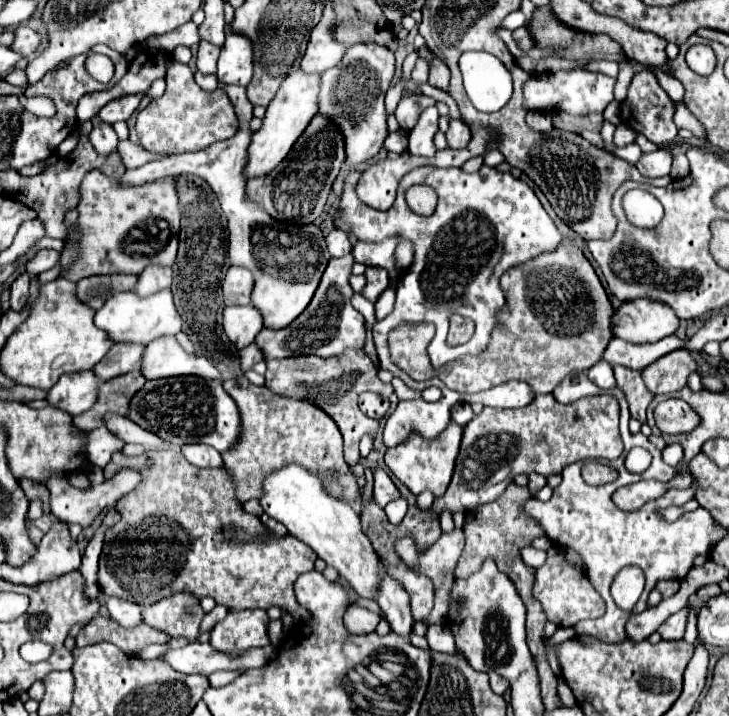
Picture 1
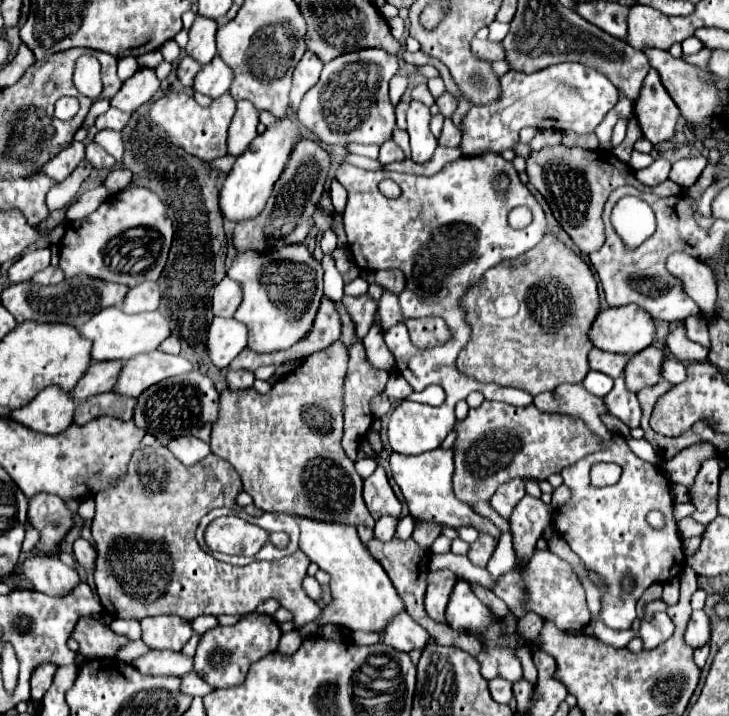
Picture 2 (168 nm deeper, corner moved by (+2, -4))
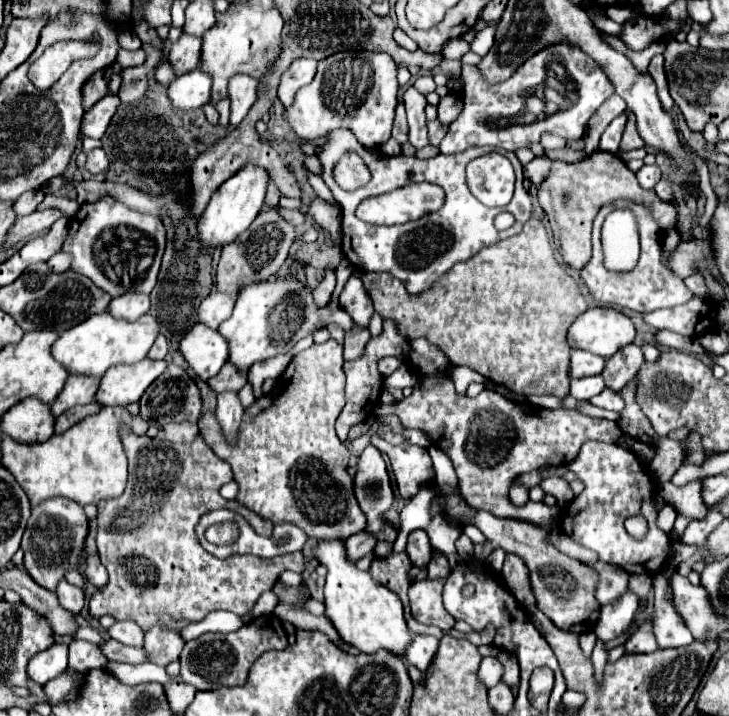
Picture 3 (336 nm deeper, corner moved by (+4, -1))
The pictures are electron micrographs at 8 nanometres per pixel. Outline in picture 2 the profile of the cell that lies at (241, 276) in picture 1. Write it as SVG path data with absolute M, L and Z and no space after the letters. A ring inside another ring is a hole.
M224 277L214 289L212 311L214 311L214 315L220 315L220 317L232 317L240 305L240 301L242 301L240 283L232 281L230 277Z

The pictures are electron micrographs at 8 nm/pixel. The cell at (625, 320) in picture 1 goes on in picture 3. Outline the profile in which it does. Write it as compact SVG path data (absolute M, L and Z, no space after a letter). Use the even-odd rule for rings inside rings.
M590 308L570 326L568 344L570 348L610 358L620 348L632 344L634 336L634 324L622 312L614 308Z

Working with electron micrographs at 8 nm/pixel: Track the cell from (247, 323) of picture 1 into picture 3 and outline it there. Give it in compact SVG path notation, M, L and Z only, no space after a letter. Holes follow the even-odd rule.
M194 324L180 340L180 352L194 374L202 380L220 372L228 358L228 342L218 330L210 330L204 324Z

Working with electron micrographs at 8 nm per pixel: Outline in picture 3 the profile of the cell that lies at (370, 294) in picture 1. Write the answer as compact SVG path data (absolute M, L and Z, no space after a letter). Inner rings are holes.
M354 324L354 328L344 338L344 360L360 358L368 340L370 340L370 332L366 328L360 328L358 324Z

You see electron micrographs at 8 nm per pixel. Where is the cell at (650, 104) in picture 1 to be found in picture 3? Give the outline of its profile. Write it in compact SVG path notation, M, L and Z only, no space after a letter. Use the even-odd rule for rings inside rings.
M656 54L652 60L650 60L650 76L654 78L656 86L658 86L658 98L662 102L662 106L666 110L672 110L674 106L674 100L670 98L668 94L668 80L666 80L666 74L664 74L664 56L662 54Z

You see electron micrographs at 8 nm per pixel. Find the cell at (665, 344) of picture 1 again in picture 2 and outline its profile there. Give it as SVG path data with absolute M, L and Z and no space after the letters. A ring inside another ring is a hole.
M592 349L588 359L590 359L590 369L606 373L608 377L616 379L624 373L624 367L626 367L630 357L622 355L622 353L608 353L608 351L602 351L602 349Z

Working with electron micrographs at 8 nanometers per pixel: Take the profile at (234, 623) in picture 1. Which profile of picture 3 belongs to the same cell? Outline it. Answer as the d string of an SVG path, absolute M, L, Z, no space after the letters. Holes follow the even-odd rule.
M264 614L250 624L244 624L236 632L218 634L208 632L196 640L186 642L180 654L180 676L186 684L192 684L196 690L216 690L222 686L242 686L246 684L252 664L268 650L284 650L288 646L282 620L274 614Z

